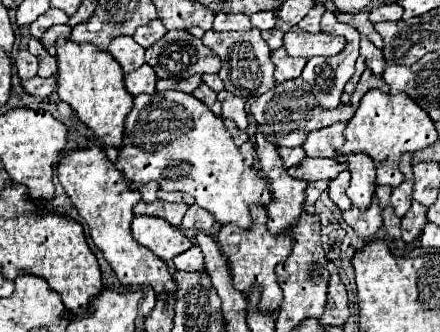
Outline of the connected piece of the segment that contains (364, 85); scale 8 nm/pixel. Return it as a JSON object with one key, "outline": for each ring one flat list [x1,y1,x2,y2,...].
{"outline":[[364,70,364,74,362,74,362,78,360,78,360,82,358,82,358,86,356,86,356,90,354,90,354,94,352,94,352,100,350,100,350,106,352,108,358,108,358,104,360,104,360,98,368,92,368,90,372,90,372,88,378,88,378,90,382,90,382,92,390,92,390,88,388,88,388,84,382,80,382,78,376,78,374,74,372,74,372,70]]}

